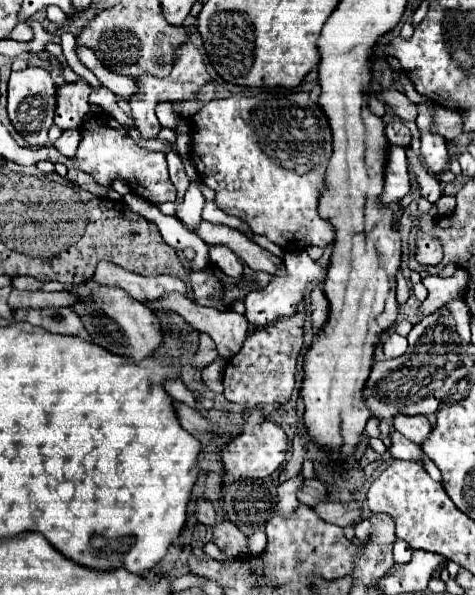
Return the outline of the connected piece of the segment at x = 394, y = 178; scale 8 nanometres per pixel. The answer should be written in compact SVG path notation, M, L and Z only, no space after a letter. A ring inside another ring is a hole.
M391 145L389 149L389 163L385 171L385 191L381 201L391 205L399 199L403 199L411 189L411 177L409 177L409 167L407 167L407 155L403 147Z

